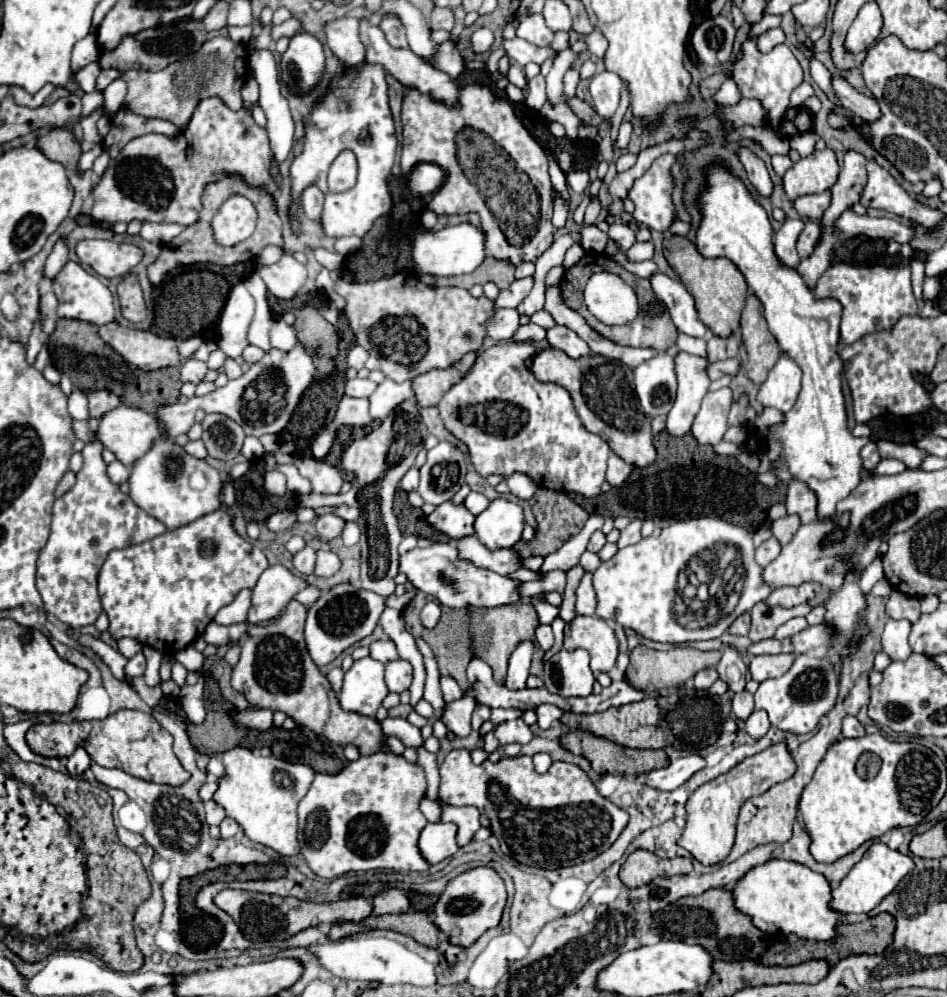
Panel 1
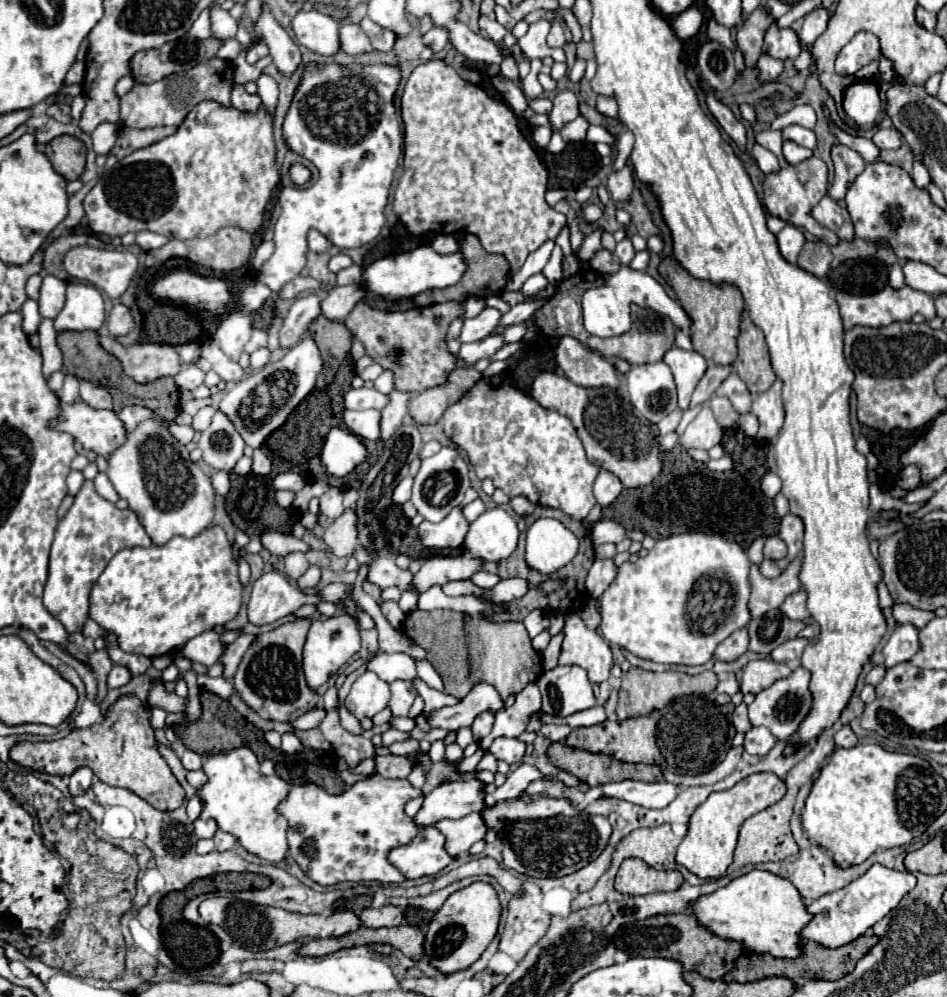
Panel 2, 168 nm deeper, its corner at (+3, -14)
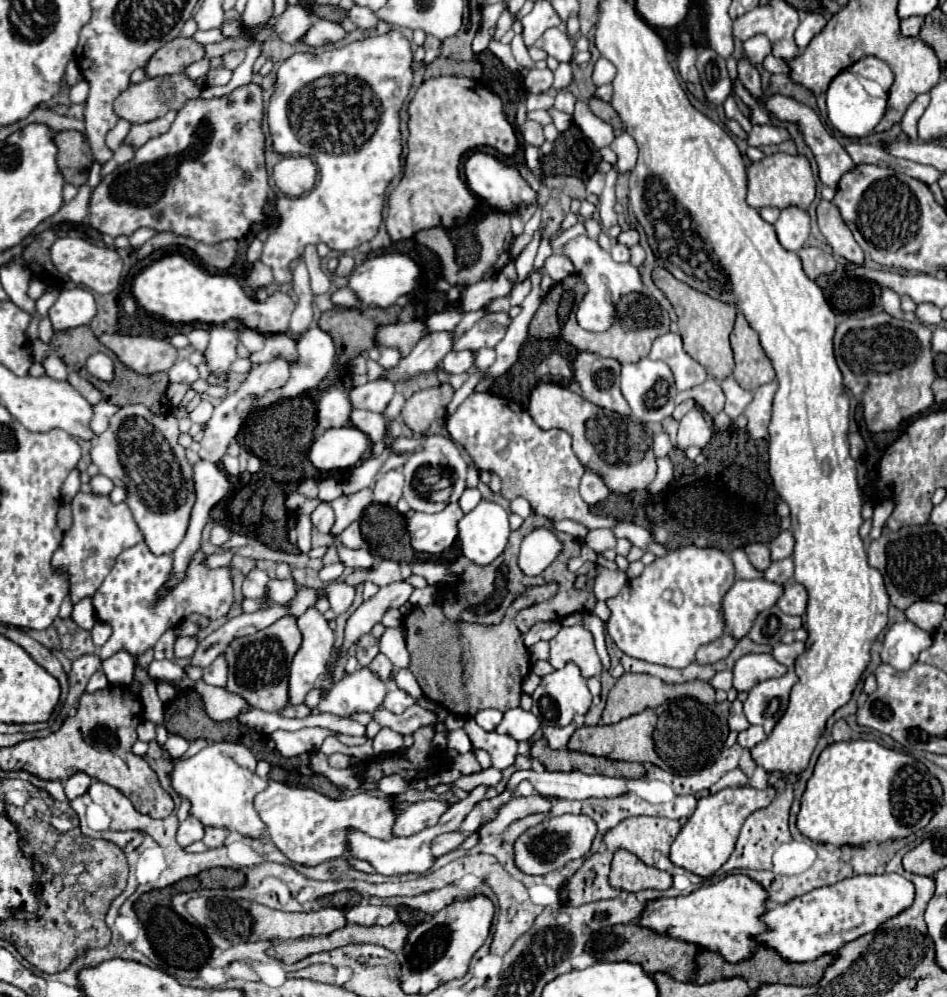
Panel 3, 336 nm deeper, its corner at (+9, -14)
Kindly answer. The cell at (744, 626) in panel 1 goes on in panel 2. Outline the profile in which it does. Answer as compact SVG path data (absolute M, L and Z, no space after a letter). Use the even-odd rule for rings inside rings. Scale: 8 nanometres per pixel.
M738 629L718 645L714 657L720 659L720 661L734 661L740 655L744 655L746 649L748 649L748 631L746 629Z

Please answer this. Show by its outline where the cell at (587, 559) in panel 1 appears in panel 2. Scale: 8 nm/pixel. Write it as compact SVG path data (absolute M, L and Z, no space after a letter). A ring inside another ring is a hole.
M595 559L584 585L586 585L588 593L594 599L598 599L604 593L604 589L608 587L608 583L612 583L614 577L616 577L616 565L612 563L612 559Z

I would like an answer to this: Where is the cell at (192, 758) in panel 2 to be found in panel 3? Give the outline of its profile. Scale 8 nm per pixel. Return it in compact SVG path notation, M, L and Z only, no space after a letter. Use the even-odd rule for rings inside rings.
M168 735L166 743L164 743L164 749L170 753L170 755L184 755L188 751L188 741L180 735Z

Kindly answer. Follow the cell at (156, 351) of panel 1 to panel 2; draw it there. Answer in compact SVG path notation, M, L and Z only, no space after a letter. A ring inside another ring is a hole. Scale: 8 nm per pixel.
M100 337L100 345L122 363L124 373L136 383L150 383L160 377L174 377L182 369L176 347L172 345L122 345L112 337Z

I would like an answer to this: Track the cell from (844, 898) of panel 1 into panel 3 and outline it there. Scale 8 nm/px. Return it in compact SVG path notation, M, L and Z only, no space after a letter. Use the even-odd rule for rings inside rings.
M898 873L856 875L856 877L850 877L850 879L838 881L834 885L808 891L800 897L794 897L788 903L770 905L760 917L766 923L766 931L756 935L756 941L774 949L788 963L806 963L806 961L818 959L824 953L834 953L840 947L844 947L846 943L850 943L850 941L854 941L854 939L858 939L866 933L876 931L882 923L886 923L888 919L906 911L912 903L914 903L914 885L908 879L904 879L902 875L898 875Z

